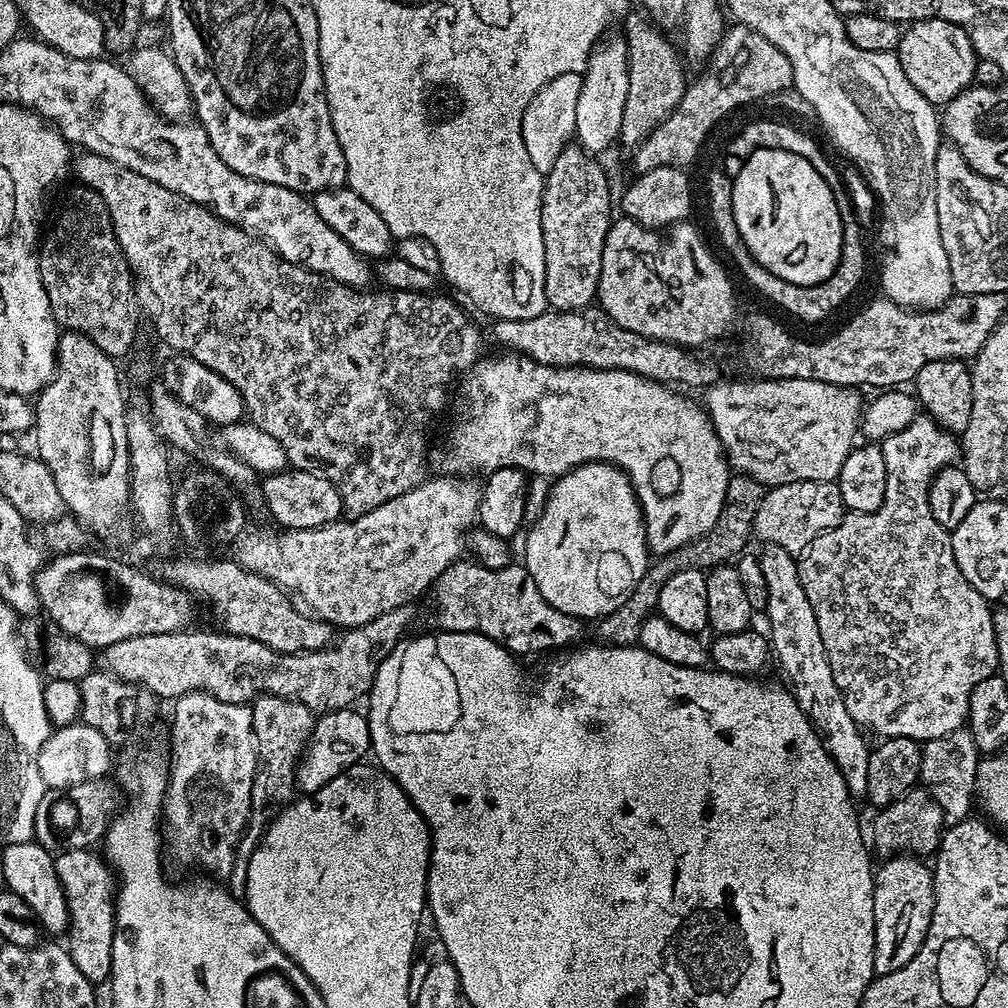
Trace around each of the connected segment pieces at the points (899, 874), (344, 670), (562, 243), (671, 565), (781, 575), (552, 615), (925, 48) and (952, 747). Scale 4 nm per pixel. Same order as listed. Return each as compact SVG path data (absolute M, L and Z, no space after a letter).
M901 854L883 861L875 869L872 881L874 894L874 973L876 976L902 970L922 946L934 914L933 869L923 859Z
M411 607L395 608L386 614L378 614L370 622L357 628L341 631L332 643L313 652L275 652L254 638L242 638L223 630L216 632L167 632L166 634L142 634L114 642L99 653L98 664L103 671L116 676L127 683L137 684L146 690L155 692L157 697L175 701L176 697L187 692L209 692L214 698L231 704L248 704L257 696L281 696L287 700L302 702L314 714L337 712L343 708L352 708L355 700L367 697L372 690L372 679L376 676L378 655L376 647L384 644L383 651L390 653L401 643L404 631L412 620Z
M569 144L558 156L552 170L545 175L542 196L543 254L546 257L544 289L549 307L553 311L583 311L596 300L598 277L601 273L602 248L614 218L614 196L603 168L577 144Z
M739 474L733 475L728 482L726 498L722 510L718 514L718 522L714 522L711 530L699 536L694 542L673 552L668 552L664 556L656 556L642 574L638 586L634 586L630 598L626 598L626 602L622 602L622 606L618 606L618 610L603 617L595 625L596 632L600 635L597 637L605 644L635 645L639 638L639 631L642 630L642 624L658 609L658 594L662 594L662 586L666 586L667 580L675 572L694 570L695 568L701 570L719 568L735 561L749 547L747 546L748 539L753 539L758 506L762 502L765 491L764 485L754 478Z
M768 544L765 552L759 553L762 588L768 598L766 616L770 633L770 648L774 660L780 663L784 676L789 680L790 691L800 708L808 715L808 721L820 733L824 749L834 758L842 778L846 778L848 792L853 798L868 795L866 782L870 767L870 744L864 741L865 733L859 724L850 718L846 702L834 682L834 670L826 658L826 646L822 646L822 634L818 630L818 618L814 618L814 606L806 598L806 590L800 581L798 560L793 553Z
M461 558L455 564L451 564L441 576L437 577L434 583L434 592L436 590L436 628L445 632L477 632L486 638L490 638L494 642L498 642L503 648L508 649L513 654L521 654L520 652L548 652L551 648L560 648L556 650L564 650L569 646L575 645L576 640L580 636L580 631L586 628L585 621L580 620L576 616L570 614L562 614L562 610L558 610L554 606L550 606L550 602L546 602L546 598L542 598L542 594L538 590L538 586L534 586L534 578L530 578L527 568L519 563L513 562L507 568L484 568L478 562L467 564L467 559Z
M913 20L903 29L898 55L902 70L906 70L906 78L914 82L914 90L918 90L918 94L925 96L934 105L948 104L958 94L973 87L978 57L967 27L945 20Z
M961 726L937 740L924 740L920 753L922 766L920 767L919 783L927 788L928 792L938 802L944 815L945 825L957 824L960 820L969 819L972 808L972 796L977 795L976 771L980 765L982 754L976 748L971 731Z

